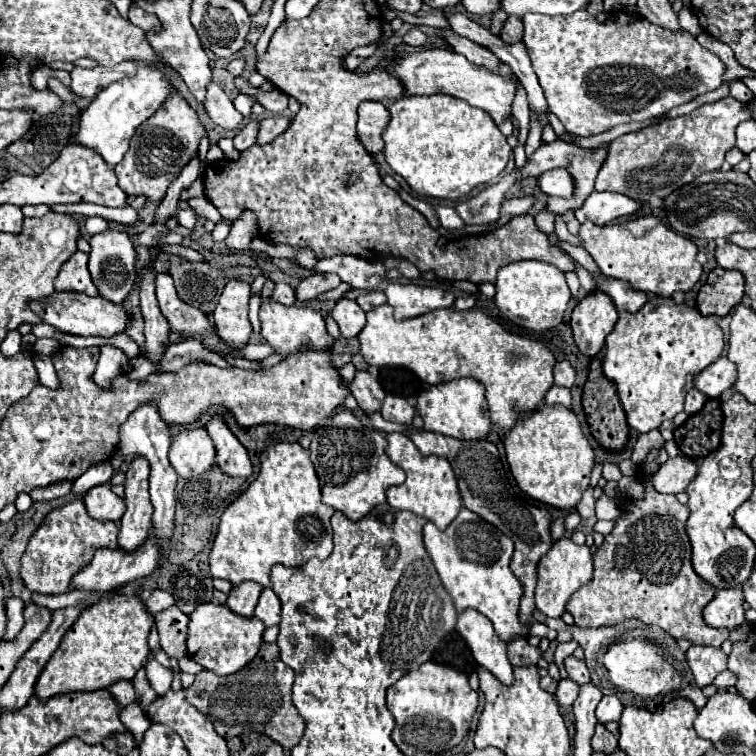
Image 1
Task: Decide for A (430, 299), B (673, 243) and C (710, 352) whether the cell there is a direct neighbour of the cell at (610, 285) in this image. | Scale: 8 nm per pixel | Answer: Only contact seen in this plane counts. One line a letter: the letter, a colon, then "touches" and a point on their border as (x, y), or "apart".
A: apart
B: touches (629, 285)
C: touches (635, 312)

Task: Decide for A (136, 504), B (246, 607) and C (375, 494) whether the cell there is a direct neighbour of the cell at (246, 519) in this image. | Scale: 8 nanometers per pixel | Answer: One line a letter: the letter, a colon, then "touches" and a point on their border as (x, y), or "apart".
A: apart
B: touches (251, 581)
C: touches (319, 481)

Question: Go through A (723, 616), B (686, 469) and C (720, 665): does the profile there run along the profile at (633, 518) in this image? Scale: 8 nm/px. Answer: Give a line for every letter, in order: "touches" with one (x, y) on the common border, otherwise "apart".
A: touches (704, 619)
B: touches (654, 489)
C: touches (707, 645)

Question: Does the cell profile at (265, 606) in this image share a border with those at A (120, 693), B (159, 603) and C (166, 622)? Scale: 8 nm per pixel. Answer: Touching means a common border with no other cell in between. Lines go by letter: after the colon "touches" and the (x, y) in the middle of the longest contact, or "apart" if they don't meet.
A: apart
B: apart
C: apart

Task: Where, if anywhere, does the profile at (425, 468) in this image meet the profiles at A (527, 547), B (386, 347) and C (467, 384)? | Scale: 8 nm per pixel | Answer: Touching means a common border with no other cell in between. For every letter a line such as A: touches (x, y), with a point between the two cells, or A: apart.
A: touches (448, 462)
B: apart
C: apart

